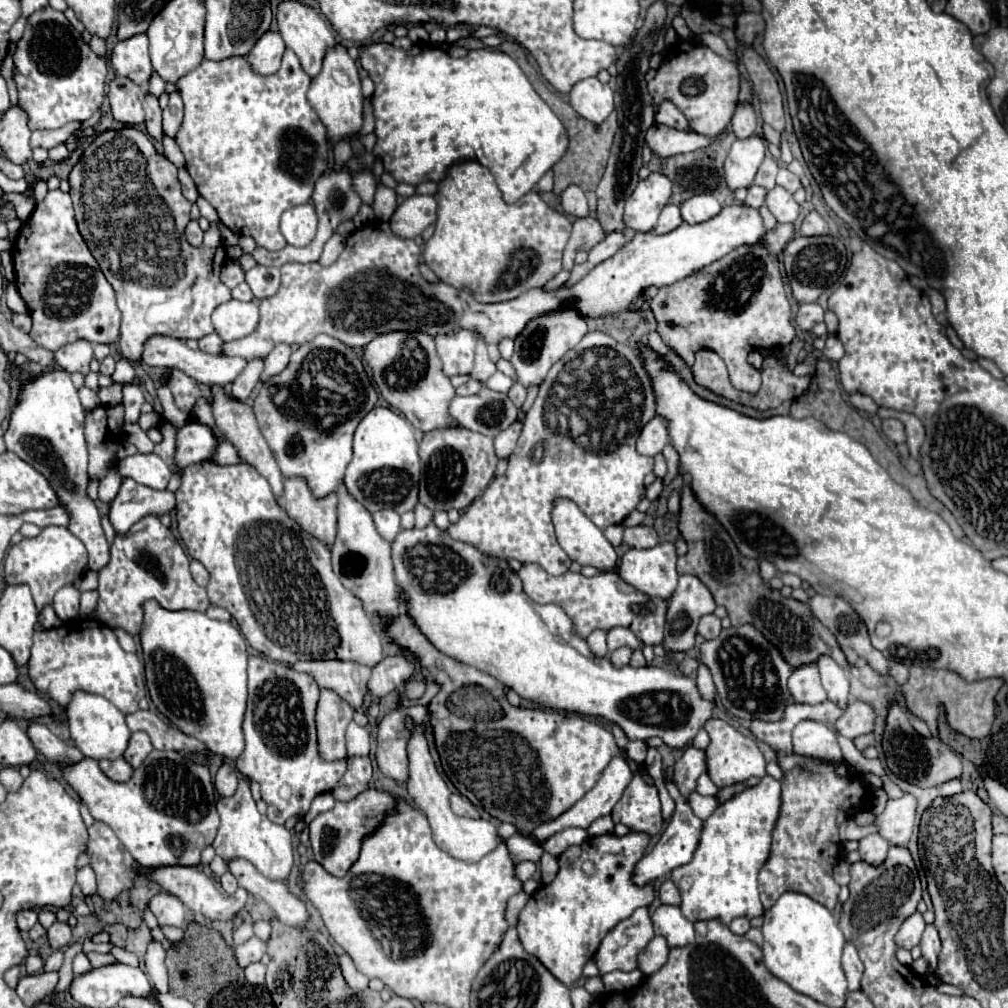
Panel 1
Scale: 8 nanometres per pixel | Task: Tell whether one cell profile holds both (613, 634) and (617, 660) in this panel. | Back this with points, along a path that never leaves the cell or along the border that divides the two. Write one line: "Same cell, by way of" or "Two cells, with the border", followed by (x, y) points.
Two cells, with the border (609, 655), (613, 653), (613, 651), (616, 651), (619, 647), (627, 646), (634, 650)

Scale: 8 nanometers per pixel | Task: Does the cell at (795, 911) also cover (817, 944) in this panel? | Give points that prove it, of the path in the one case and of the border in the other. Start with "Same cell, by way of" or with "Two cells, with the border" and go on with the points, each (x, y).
Same cell, by way of (820, 940)

